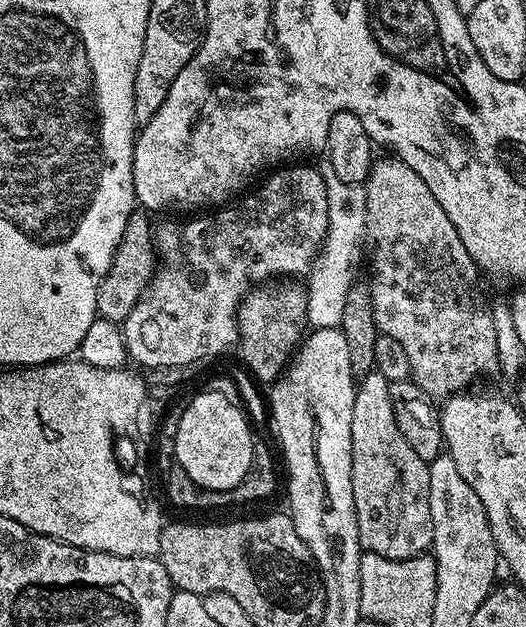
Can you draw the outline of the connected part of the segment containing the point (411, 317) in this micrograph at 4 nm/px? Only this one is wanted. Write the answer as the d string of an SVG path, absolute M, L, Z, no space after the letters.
M376 159L367 175L367 225L366 239L371 240L372 296L376 326L382 335L401 342L405 354L409 354L410 379L425 394L433 398L446 398L472 387L478 376L499 372L497 358L497 334L493 330L493 318L489 304L479 297L480 269L473 262L461 234L449 222L449 214L441 210L441 202L433 198L429 186L421 182L421 174L404 160Z

